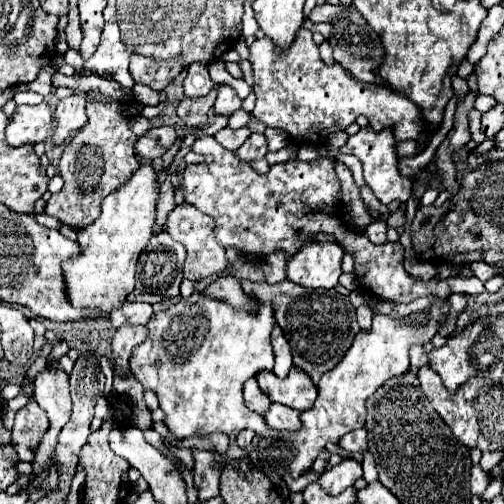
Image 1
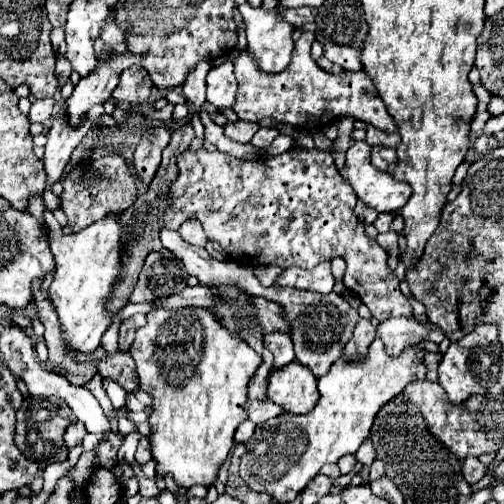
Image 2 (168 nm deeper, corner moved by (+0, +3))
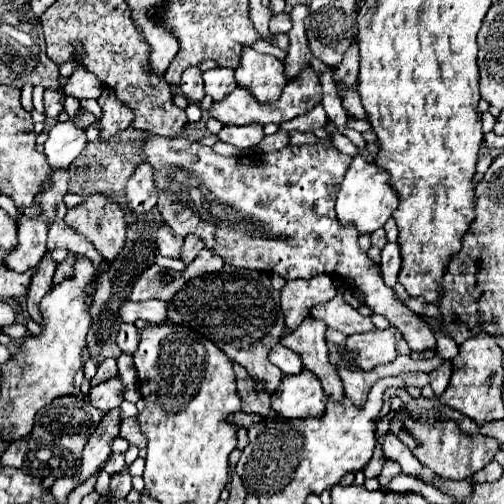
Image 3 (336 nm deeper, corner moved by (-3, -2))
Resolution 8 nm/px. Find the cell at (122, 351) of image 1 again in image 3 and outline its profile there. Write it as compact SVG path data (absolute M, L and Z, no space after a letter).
M115 376L107 382L93 386L89 392L89 400L99 410L113 410L123 402L123 390L125 390L125 386L123 386L121 378Z

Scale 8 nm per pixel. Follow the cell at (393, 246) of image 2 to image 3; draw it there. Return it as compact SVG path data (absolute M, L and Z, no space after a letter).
M389 242L385 244L385 248L381 250L381 276L385 280L387 286L395 286L399 270L401 270L401 248L397 242Z

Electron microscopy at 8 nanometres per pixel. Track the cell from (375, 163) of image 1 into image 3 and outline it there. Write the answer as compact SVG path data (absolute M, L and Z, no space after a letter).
M355 156L345 174L345 180L341 182L341 190L337 194L335 210L337 210L341 224L353 222L359 234L363 232L371 234L377 228L383 228L383 224L391 218L391 214L397 210L399 204L401 204L401 198L391 186L389 174L383 172L375 162L367 162L363 156Z

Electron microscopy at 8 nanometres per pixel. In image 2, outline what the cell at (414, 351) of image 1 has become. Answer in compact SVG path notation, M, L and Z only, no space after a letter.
M426 353L424 355L424 365L426 365L426 379L436 381L438 379L438 363L442 355L440 353Z

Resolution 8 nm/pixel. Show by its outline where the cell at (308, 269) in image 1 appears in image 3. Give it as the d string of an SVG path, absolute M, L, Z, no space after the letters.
M319 274L311 280L289 280L281 288L281 310L285 314L287 328L295 328L295 324L307 316L307 308L331 300L335 292L337 290L329 274Z

